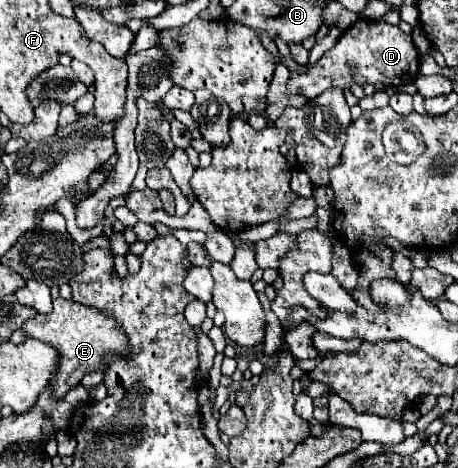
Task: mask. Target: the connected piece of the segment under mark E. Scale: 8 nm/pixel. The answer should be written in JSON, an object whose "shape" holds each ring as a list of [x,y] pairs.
{"shape":[[[56,298],[52,300],[54,310],[50,314],[36,314],[32,320],[24,322],[22,330],[28,336],[36,336],[36,340],[42,340],[50,346],[54,346],[60,354],[58,372],[50,380],[52,386],[56,386],[56,394],[66,394],[70,388],[74,388],[86,374],[92,372],[104,372],[106,354],[112,352],[120,358],[128,358],[132,354],[132,346],[128,344],[128,336],[124,336],[124,330],[118,326],[116,318],[112,314],[106,314],[98,308],[78,304],[74,300]]]}

